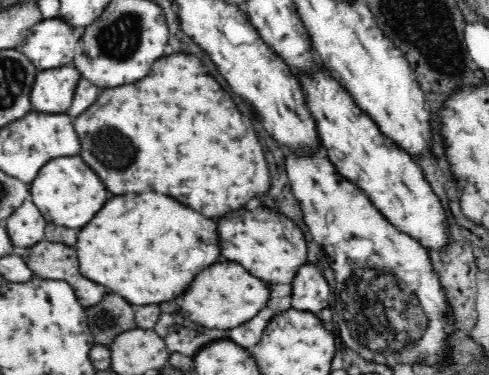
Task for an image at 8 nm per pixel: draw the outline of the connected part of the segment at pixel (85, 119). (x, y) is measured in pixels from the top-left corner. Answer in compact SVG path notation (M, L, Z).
M177 53L177 55L169 55L159 59L157 63L153 63L153 71L137 81L135 85L129 87L117 87L117 91L101 91L97 101L85 111L81 112L74 118L74 124L77 136L81 137L81 159L85 159L85 163L89 163L89 167L93 167L93 171L97 171L97 175L101 175L101 179L105 179L105 187L111 193L117 195L125 195L125 193L145 193L145 191L157 191L157 193L165 193L175 197L177 201L185 203L187 207L209 215L209 217L221 217L219 213L229 213L233 209L243 207L251 197L257 197L261 193L265 193L269 189L271 177L269 177L269 169L267 163L263 161L263 147L259 145L259 137L255 133L255 127L251 125L249 119L243 119L243 115L239 113L237 105L233 103L233 99L229 97L229 93L207 73L205 65L201 63L201 59L197 59L195 55L187 55L187 53Z

